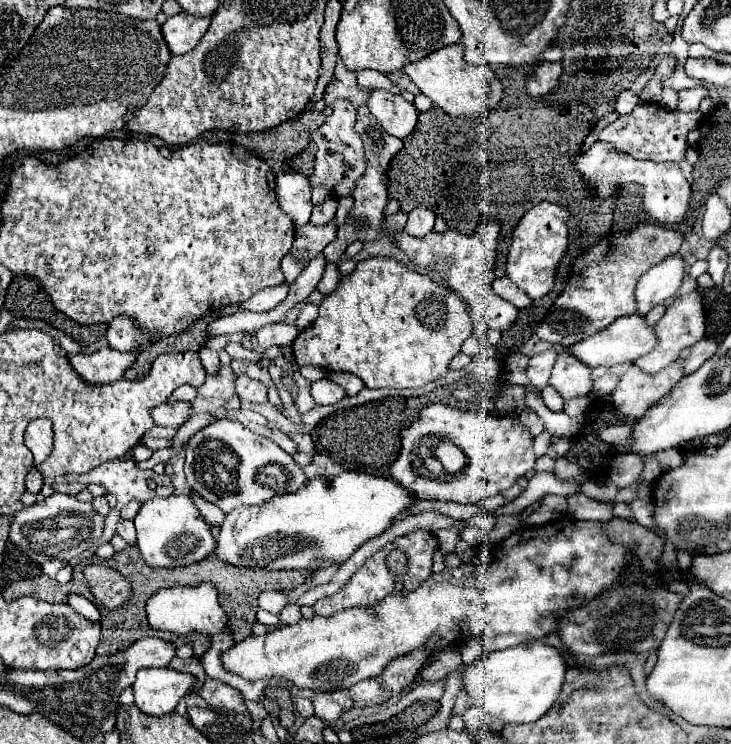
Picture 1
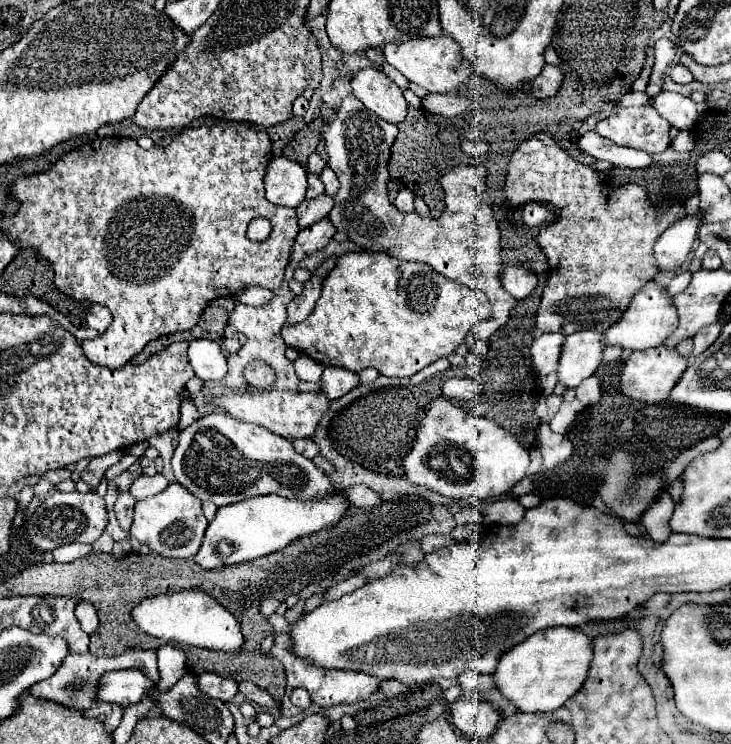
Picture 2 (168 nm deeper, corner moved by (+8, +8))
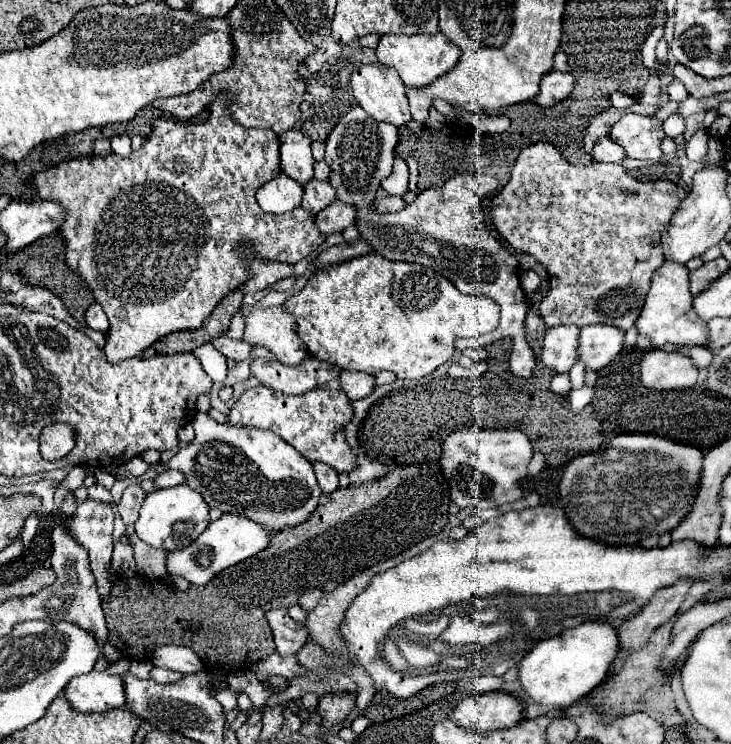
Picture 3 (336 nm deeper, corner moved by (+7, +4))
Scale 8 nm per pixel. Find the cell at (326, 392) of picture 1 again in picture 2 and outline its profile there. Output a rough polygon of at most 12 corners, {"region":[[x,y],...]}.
{"region":[[326,367],[322,391],[338,399],[360,383],[354,371]]}

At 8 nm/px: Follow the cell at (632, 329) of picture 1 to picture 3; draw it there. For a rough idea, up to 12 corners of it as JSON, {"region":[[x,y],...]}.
{"region":[[665,261],[635,321],[655,347],[705,345],[689,271]]}

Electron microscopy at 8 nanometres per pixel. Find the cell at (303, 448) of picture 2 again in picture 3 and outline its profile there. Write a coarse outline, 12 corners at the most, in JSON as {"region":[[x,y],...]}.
{"region":[[321,461],[313,463],[319,487],[337,489],[337,471]]}

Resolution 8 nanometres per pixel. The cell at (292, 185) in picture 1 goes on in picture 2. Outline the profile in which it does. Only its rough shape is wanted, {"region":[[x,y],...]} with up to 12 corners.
{"region":[[274,157],[264,175],[266,199],[298,207],[306,197],[300,163]]}

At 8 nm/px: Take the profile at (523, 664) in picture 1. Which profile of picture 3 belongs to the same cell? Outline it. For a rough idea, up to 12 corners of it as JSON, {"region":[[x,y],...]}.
{"region":[[583,623],[517,665],[533,703],[567,707],[603,681],[615,627]]}

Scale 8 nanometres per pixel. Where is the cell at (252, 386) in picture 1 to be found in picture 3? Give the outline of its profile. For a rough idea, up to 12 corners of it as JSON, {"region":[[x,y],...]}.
{"region":[[257,357],[251,375],[287,395],[337,379],[337,365],[307,357],[297,367]]}

